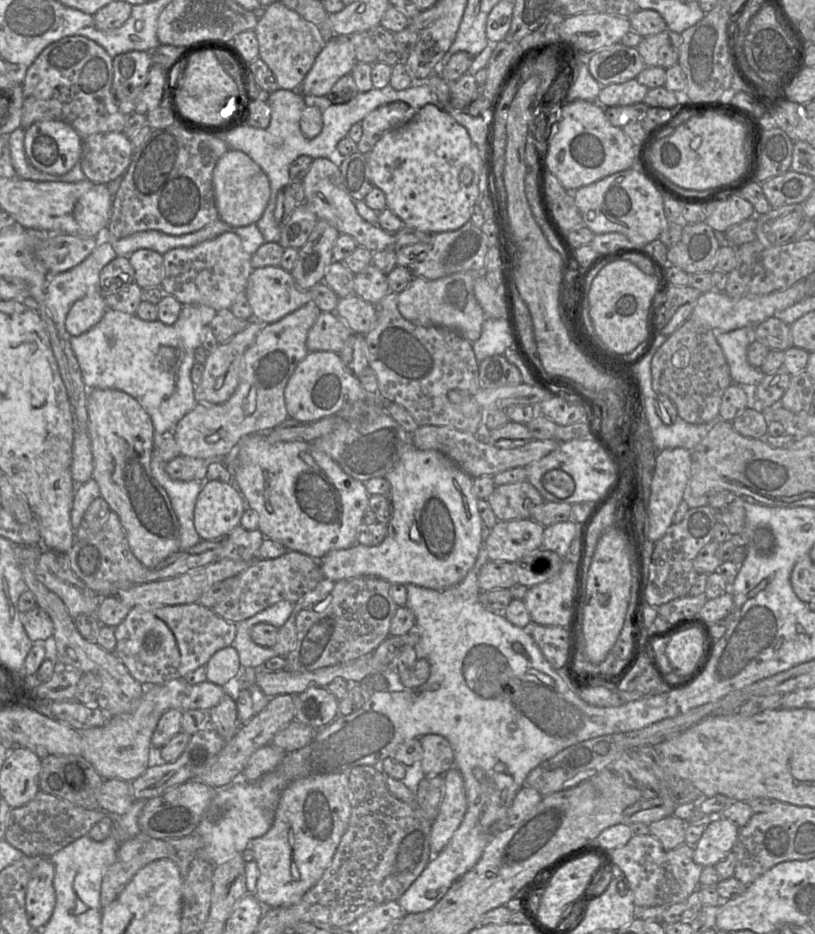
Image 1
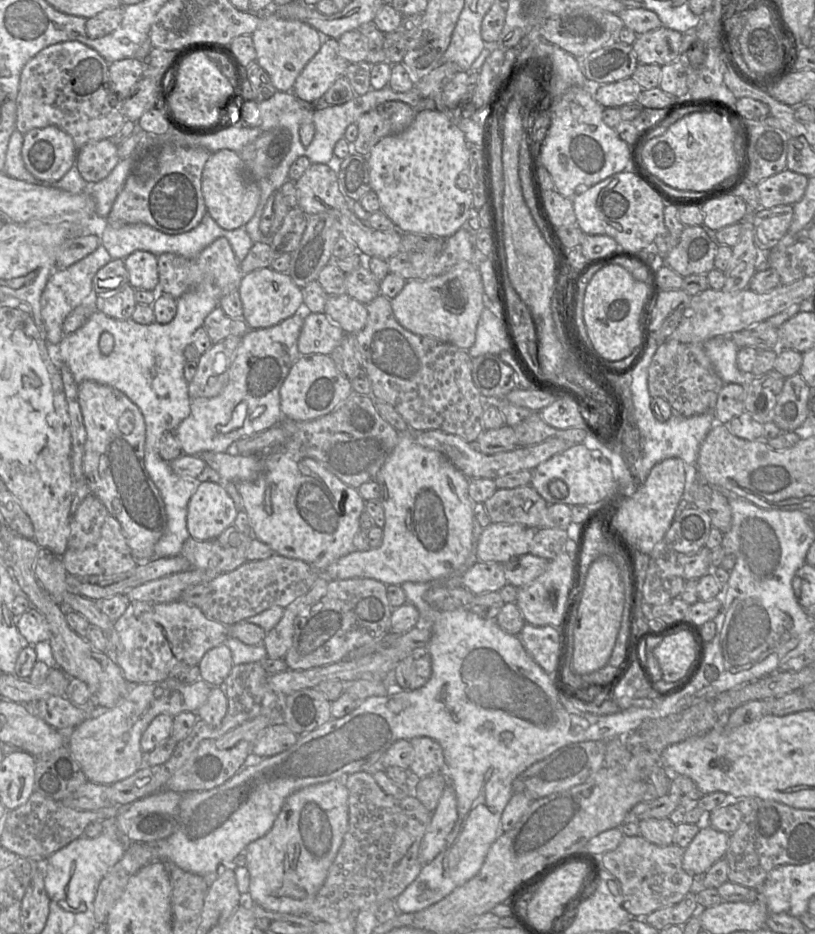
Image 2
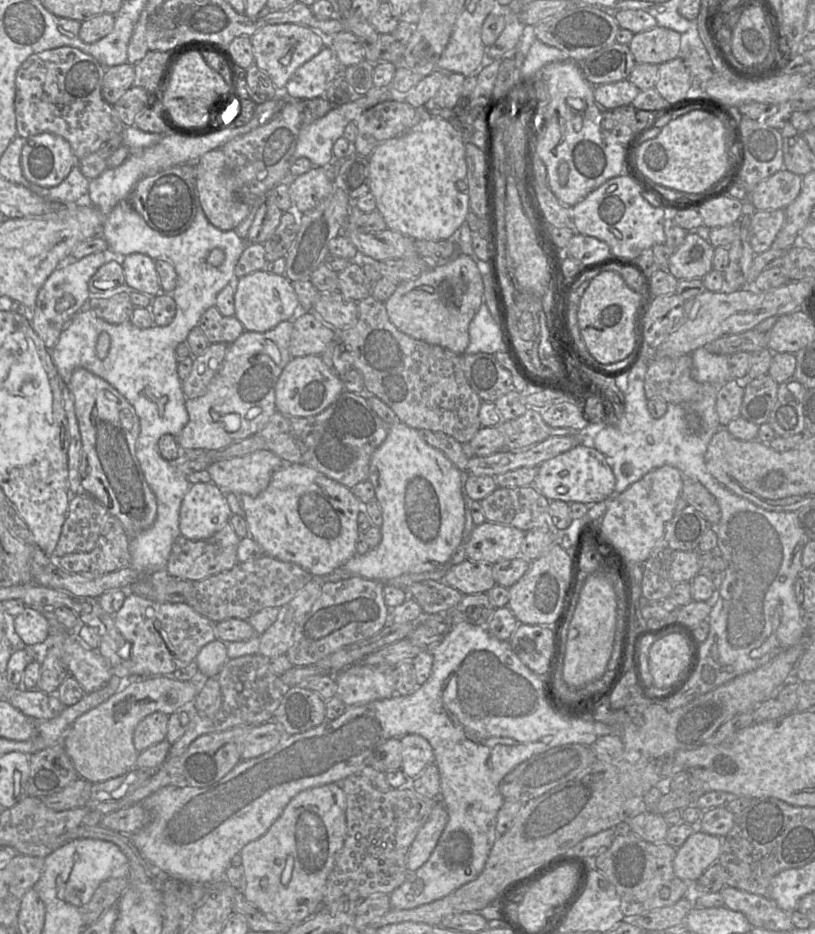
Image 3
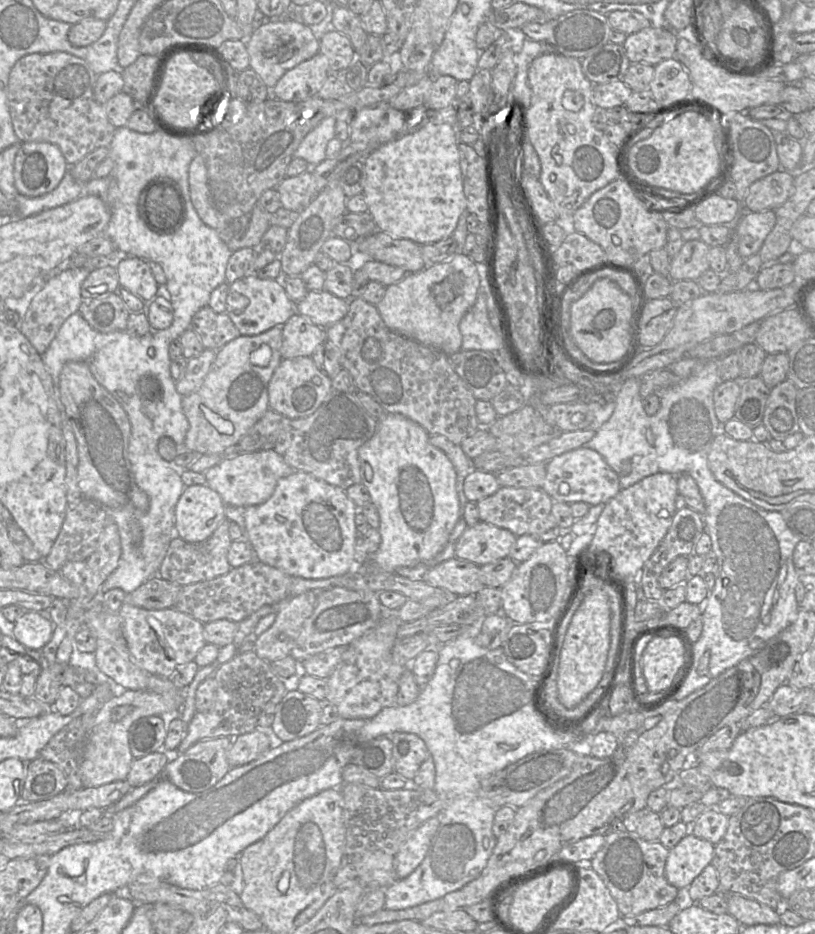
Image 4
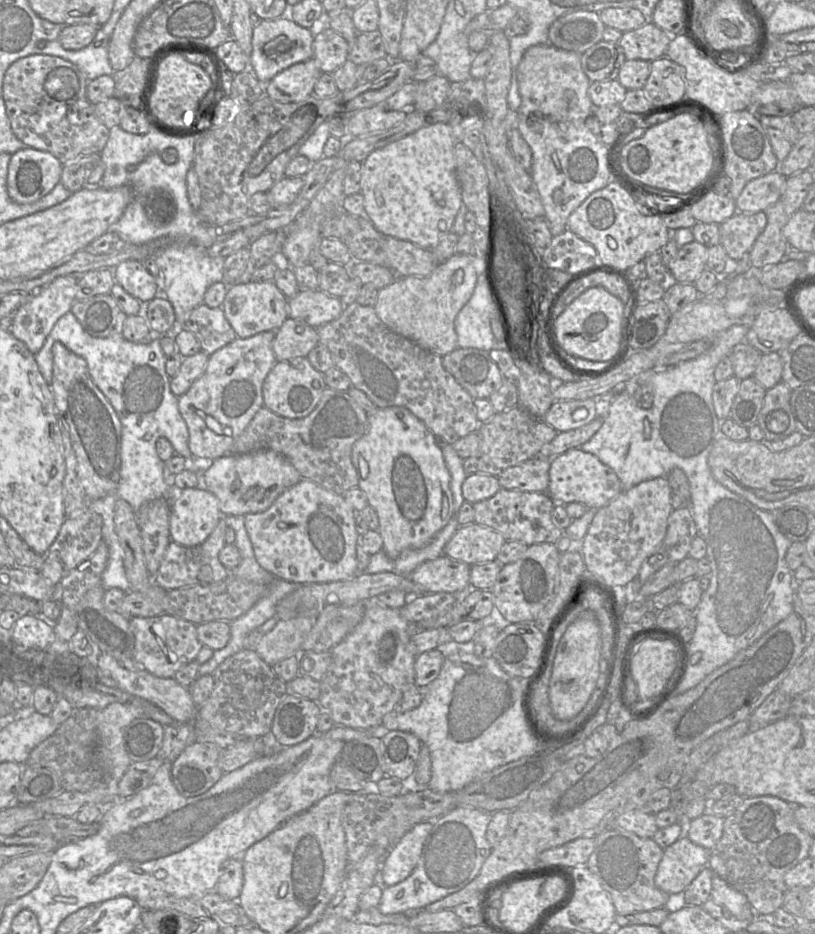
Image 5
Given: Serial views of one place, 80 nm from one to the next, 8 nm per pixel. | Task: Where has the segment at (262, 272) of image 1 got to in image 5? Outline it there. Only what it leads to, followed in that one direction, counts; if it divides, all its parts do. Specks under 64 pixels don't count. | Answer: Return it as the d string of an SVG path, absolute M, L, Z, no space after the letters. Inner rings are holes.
M273 281L229 285L221 305L225 317L239 338L248 338L264 331L276 331L288 318L288 298Z

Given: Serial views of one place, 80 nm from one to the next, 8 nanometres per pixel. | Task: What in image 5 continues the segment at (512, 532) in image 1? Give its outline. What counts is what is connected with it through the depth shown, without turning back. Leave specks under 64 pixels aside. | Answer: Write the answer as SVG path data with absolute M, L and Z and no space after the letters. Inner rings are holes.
M473 522L457 529L444 555L472 566L495 560L505 542L498 531Z

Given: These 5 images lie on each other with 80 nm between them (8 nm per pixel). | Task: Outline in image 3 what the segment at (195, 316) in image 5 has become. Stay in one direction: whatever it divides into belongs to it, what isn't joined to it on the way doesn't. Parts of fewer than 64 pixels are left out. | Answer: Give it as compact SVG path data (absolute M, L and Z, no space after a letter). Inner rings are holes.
M215 306L201 315L196 327L202 331L209 344L230 344L245 331L235 316L223 316Z

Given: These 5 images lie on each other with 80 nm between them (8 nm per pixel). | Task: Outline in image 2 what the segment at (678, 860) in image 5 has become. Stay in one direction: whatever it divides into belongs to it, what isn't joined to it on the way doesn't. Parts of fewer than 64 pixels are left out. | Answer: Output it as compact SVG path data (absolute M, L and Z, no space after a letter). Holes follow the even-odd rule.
M711 826L700 829L685 848L682 867L692 876L702 875L717 861L725 857L730 834Z

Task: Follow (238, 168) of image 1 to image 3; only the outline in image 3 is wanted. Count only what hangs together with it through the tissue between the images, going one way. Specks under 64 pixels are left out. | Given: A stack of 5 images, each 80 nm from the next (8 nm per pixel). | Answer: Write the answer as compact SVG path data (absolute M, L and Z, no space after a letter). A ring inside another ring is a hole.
M221 149L204 154L195 163L196 188L200 205L209 220L222 231L234 230L250 213L251 206L236 195L236 179L226 166L226 158Z

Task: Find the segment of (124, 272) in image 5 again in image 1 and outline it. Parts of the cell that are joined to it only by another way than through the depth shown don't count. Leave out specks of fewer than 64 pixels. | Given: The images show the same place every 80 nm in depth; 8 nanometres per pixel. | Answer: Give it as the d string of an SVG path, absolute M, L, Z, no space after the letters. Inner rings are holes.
M139 249L128 256L135 272L135 283L142 289L160 287L163 279L163 256L153 250Z

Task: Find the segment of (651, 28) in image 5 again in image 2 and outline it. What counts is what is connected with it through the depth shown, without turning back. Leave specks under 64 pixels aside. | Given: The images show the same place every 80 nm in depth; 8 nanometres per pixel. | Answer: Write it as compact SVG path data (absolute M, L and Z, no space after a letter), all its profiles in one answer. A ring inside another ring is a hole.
M662 26L637 35L632 47L639 64L664 66L678 59L681 43L682 33Z

